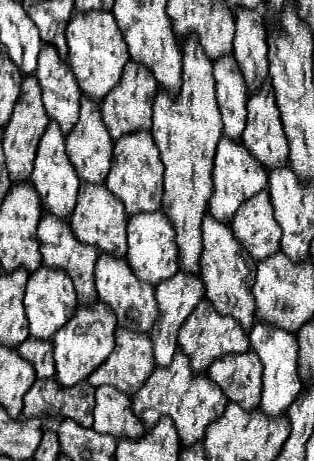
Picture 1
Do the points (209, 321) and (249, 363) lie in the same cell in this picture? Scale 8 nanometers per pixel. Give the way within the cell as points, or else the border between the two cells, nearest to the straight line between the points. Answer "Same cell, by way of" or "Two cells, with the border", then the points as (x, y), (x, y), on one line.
Two cells, with the border (207, 370), (208, 367), (210, 367), (210, 365), (215, 360), (218, 360), (218, 357), (227, 354), (245, 353), (246, 351), (249, 351), (251, 348)

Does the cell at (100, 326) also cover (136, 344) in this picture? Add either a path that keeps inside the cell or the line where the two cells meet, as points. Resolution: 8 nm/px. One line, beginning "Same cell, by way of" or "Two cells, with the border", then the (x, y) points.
Two cells, with the border (88, 378), (102, 363), (104, 363), (104, 361), (110, 356), (110, 353), (114, 351), (115, 332), (117, 331), (117, 328), (119, 326)

